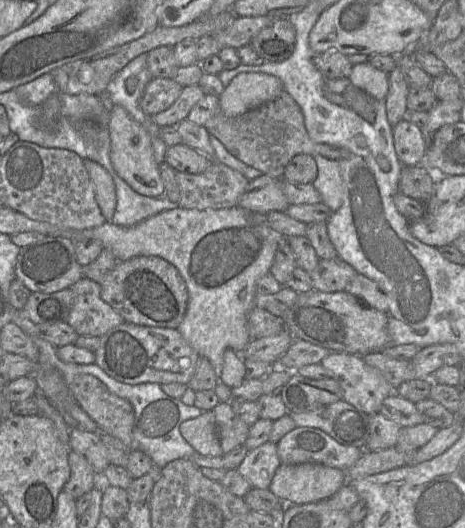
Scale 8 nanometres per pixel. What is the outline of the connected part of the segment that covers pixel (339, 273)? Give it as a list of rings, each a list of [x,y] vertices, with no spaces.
[[[339,257],[319,259],[317,267],[309,273],[313,289],[324,293],[344,291],[356,276],[356,271]]]

